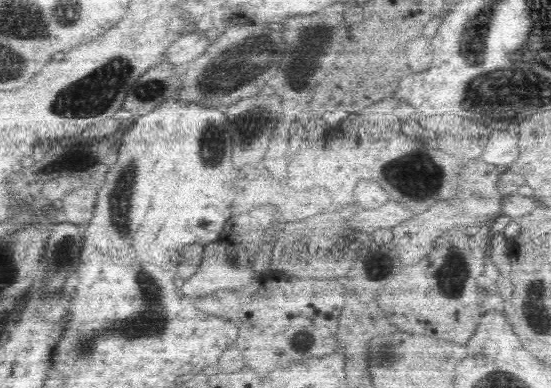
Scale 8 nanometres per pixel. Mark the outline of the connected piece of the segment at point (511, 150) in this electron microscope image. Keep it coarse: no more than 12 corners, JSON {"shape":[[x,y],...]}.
{"shape":[[493,132],[480,159],[507,167],[519,156],[511,132]]}

